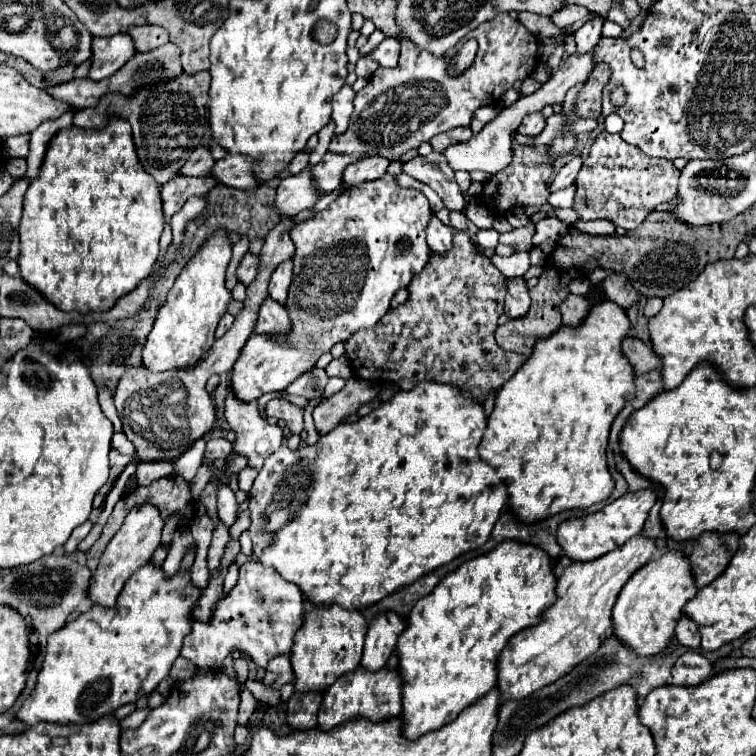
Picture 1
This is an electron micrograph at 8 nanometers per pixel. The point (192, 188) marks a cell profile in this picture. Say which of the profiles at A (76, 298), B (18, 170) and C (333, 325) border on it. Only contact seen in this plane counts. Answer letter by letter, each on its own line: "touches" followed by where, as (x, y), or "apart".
A: touches (160, 204)
B: apart
C: apart

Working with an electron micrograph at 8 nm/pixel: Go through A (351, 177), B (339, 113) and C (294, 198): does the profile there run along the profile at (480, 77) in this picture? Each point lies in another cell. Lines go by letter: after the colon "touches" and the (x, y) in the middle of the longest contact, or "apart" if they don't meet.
A: touches (362, 158)
B: touches (350, 117)
C: touches (314, 183)

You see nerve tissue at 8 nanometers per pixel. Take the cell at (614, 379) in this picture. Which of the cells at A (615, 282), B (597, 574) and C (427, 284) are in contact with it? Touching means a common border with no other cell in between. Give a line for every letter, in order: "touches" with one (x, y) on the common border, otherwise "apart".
A: touches (617, 304)
B: apart
C: touches (513, 375)

